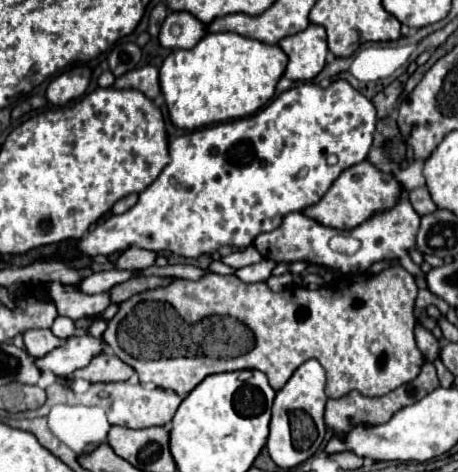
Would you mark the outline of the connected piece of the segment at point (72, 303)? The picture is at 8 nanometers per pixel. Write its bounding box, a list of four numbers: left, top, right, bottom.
[46,282,110,320]

